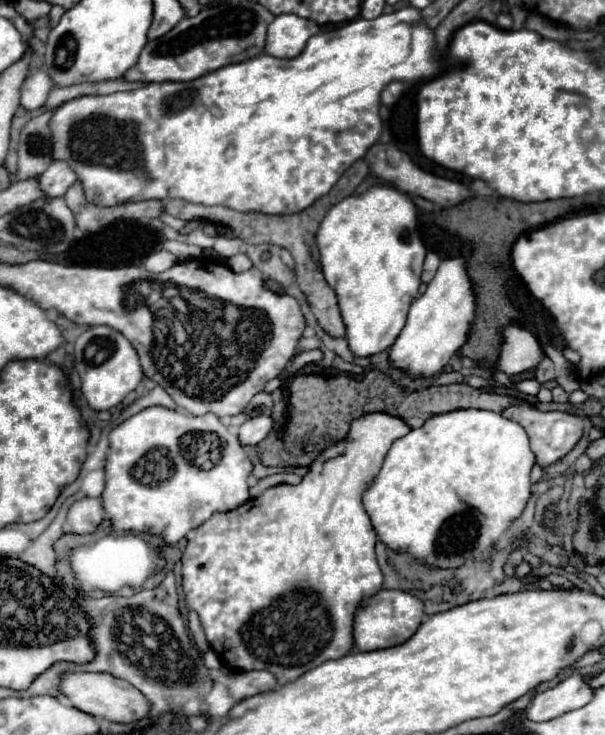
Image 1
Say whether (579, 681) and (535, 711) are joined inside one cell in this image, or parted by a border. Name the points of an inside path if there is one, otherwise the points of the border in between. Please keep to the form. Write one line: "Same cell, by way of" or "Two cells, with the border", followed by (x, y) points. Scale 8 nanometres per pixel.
Same cell, by way of (554, 695)

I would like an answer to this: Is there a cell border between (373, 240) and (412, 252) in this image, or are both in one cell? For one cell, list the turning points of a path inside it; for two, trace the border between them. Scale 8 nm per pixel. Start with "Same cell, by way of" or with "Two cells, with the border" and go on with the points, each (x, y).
Same cell, by way of (393, 250)

